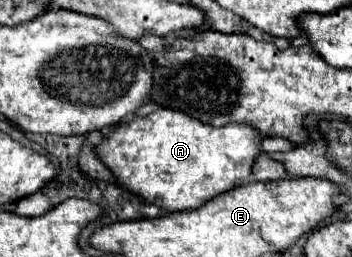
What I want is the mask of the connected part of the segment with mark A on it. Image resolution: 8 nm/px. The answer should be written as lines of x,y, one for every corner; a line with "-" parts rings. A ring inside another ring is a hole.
158,109
146,117
132,117
110,129
104,139
96,145
96,155
116,177
118,185
126,191
138,195
146,203
152,203
164,211
186,211
204,205
214,195
220,195
234,187
234,181
240,177
252,175
252,163
262,153
260,133
246,125
224,125
212,127
202,125
198,119
188,117
182,111

